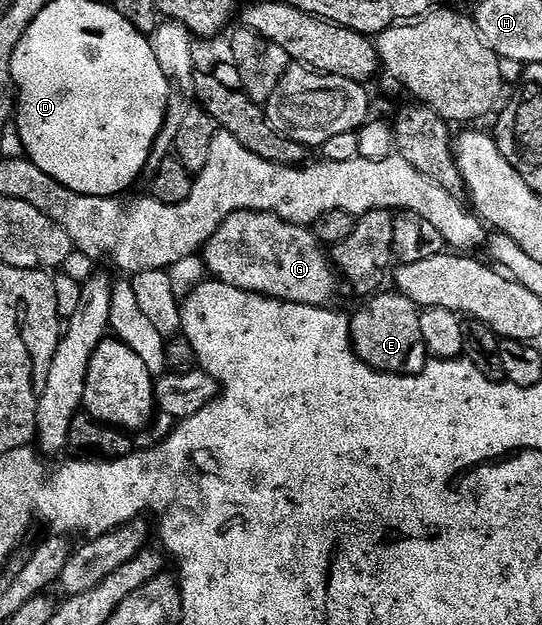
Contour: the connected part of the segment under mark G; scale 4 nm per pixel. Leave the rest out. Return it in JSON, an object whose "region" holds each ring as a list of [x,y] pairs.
{"region":[[[238,210],[222,224],[214,227],[201,251],[202,258],[212,279],[229,284],[233,288],[247,290],[251,294],[262,294],[264,298],[278,298],[280,302],[330,307],[334,303],[331,301],[334,300],[335,293],[338,292],[339,286],[341,287],[340,275],[314,229],[287,222],[265,210]]]}

